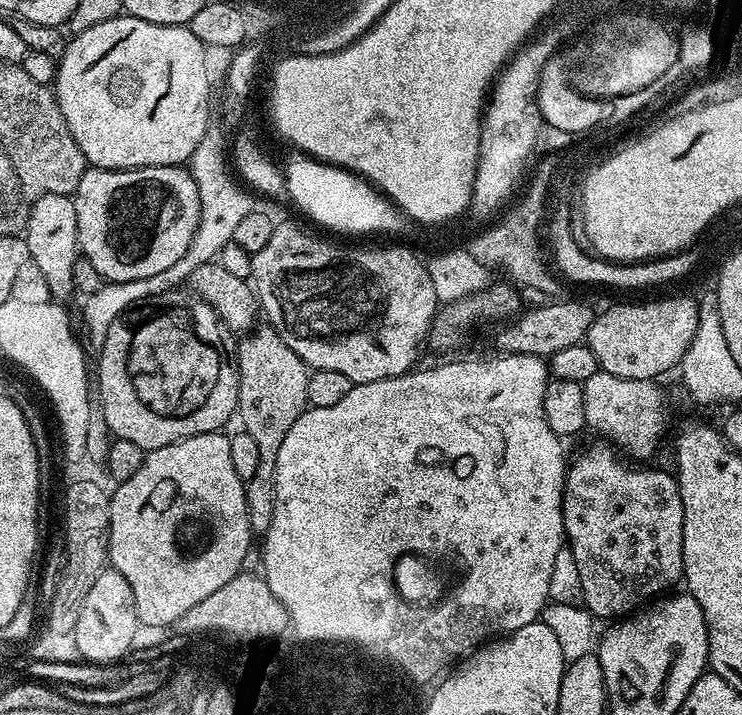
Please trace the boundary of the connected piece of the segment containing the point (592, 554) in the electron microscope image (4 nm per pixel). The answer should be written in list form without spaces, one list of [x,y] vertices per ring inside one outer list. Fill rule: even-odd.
[[[607,443],[584,452],[569,463],[564,478],[564,534],[578,566],[580,594],[593,617],[623,617],[635,604],[679,581],[684,575],[684,507],[680,485],[671,471],[655,472],[652,466],[627,468]]]

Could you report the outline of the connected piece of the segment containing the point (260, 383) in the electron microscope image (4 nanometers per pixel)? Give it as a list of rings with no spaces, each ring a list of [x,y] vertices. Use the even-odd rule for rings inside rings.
[[[257,327],[251,335],[244,338],[249,340],[242,341],[240,349],[236,352],[237,358],[240,359],[238,420],[240,416],[241,422],[244,423],[241,424],[243,431],[248,432],[258,446],[258,470],[254,478],[250,478],[244,486],[248,521],[256,534],[267,532],[270,518],[274,514],[278,450],[282,450],[282,441],[286,434],[290,434],[290,426],[294,426],[294,422],[298,422],[298,418],[309,407],[308,396],[303,390],[296,389],[295,392],[294,389],[288,388],[288,380],[303,382],[308,379],[309,369],[304,360],[298,358],[298,354],[294,354],[294,350],[286,346],[286,342],[282,342],[282,338],[272,327],[263,327]]]

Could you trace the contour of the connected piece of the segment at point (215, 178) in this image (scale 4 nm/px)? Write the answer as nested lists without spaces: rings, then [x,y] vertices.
[[[209,130],[204,133],[202,142],[194,150],[190,161],[190,171],[192,177],[196,180],[196,185],[200,188],[200,225],[196,229],[192,244],[188,247],[188,256],[193,261],[200,262],[204,260],[204,255],[207,251],[219,255],[222,246],[226,246],[232,241],[234,234],[234,226],[238,226],[238,222],[242,218],[246,218],[246,214],[257,211],[257,197],[239,179],[234,178],[230,171],[230,162],[228,166],[228,156],[224,153],[224,140],[215,130]]]

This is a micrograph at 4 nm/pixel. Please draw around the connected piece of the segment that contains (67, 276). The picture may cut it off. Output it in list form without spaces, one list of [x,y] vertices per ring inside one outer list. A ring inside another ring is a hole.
[[[50,194],[38,198],[28,209],[26,225],[28,255],[31,263],[36,264],[44,284],[53,301],[61,302],[68,295],[73,295],[72,275],[78,257],[78,241],[76,239],[76,206],[71,195]]]

